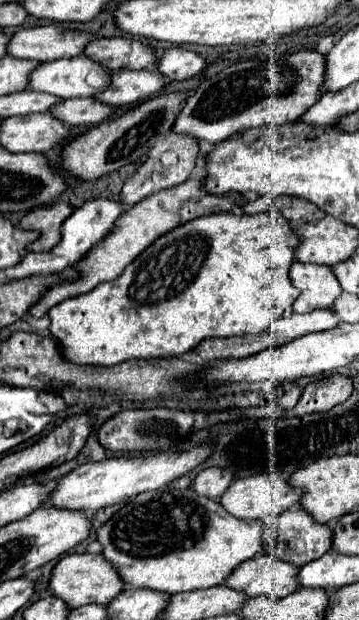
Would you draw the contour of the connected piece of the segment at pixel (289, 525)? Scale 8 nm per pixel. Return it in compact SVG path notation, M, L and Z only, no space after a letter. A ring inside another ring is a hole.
M291 507L289 511L277 515L275 519L263 519L263 525L265 527L271 525L275 531L275 539L273 539L275 543L267 545L265 553L275 559L283 559L295 567L301 567L313 559L319 559L331 549L331 527L309 519L309 515L299 507Z

